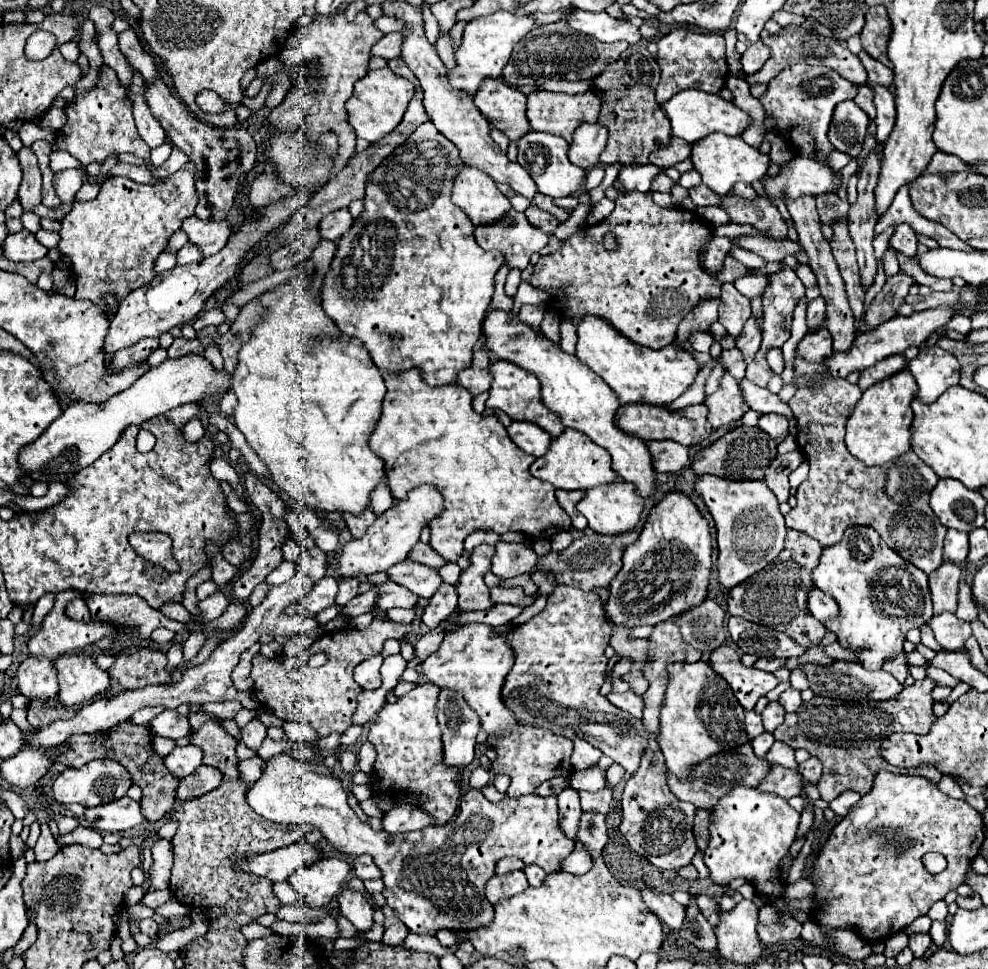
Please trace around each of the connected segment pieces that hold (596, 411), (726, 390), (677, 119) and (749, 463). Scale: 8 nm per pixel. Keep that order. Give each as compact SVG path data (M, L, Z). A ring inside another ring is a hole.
M490 310L486 312L482 324L484 346L500 360L508 360L528 372L532 372L540 382L544 406L560 414L566 428L584 432L594 444L606 448L612 456L612 468L626 482L634 482L642 498L654 492L654 468L646 444L640 438L628 436L614 424L614 414L620 406L618 396L602 378L598 378L586 364L582 364L574 354L566 354L558 344L548 340L544 332L534 330L524 324L512 310Z
M730 374L722 376L718 392L714 392L712 396L708 396L704 400L704 404L708 408L708 422L712 424L712 428L728 426L734 420L742 418L750 410L746 406L746 402L744 402L742 394L740 394L738 380L732 378Z
M682 90L682 92L674 94L670 100L666 100L662 104L662 110L668 116L668 120L672 122L672 136L682 138L688 144L694 144L712 132L736 136L736 134L742 134L750 124L748 114L744 114L732 102L728 102L716 94L698 92L698 90Z
M740 426L726 432L714 444L702 448L692 462L692 470L696 476L714 474L726 480L764 480L764 472L776 454L776 442L766 432L754 426Z

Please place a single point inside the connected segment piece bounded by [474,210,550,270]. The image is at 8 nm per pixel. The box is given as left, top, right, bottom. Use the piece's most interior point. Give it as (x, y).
(514, 236)

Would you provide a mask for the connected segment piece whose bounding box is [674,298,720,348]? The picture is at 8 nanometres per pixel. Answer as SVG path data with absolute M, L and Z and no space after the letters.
M710 298L710 300L702 300L678 326L678 334L676 334L676 342L674 346L686 348L684 344L688 344L690 334L700 332L702 328L710 328L712 322L718 320L718 298Z

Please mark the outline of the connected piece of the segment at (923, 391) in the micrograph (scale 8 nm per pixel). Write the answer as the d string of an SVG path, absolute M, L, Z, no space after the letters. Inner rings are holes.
M940 346L920 352L908 362L908 368L916 378L916 398L920 402L936 402L942 392L946 392L950 386L956 386L960 380L958 360Z

